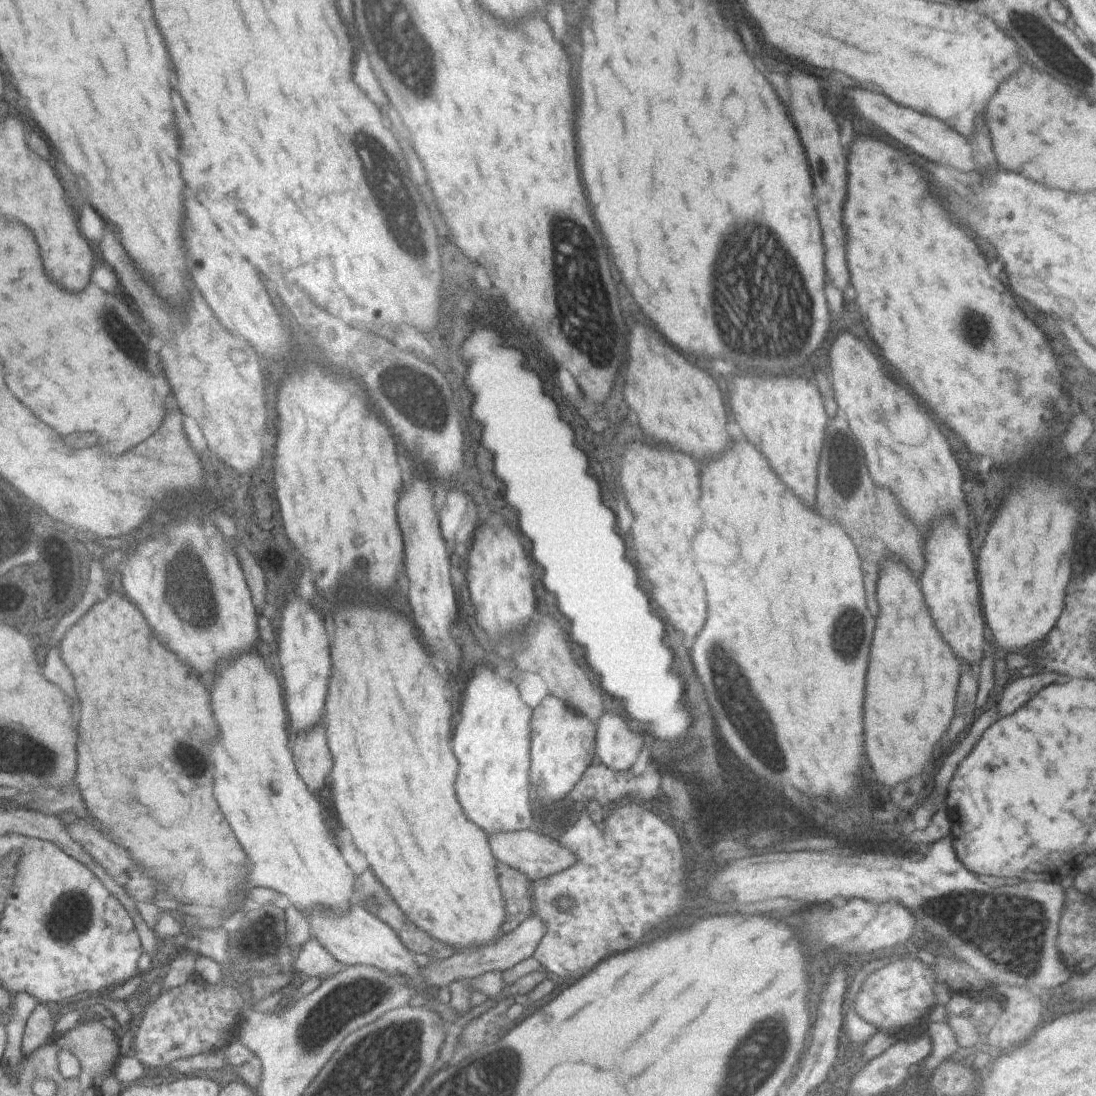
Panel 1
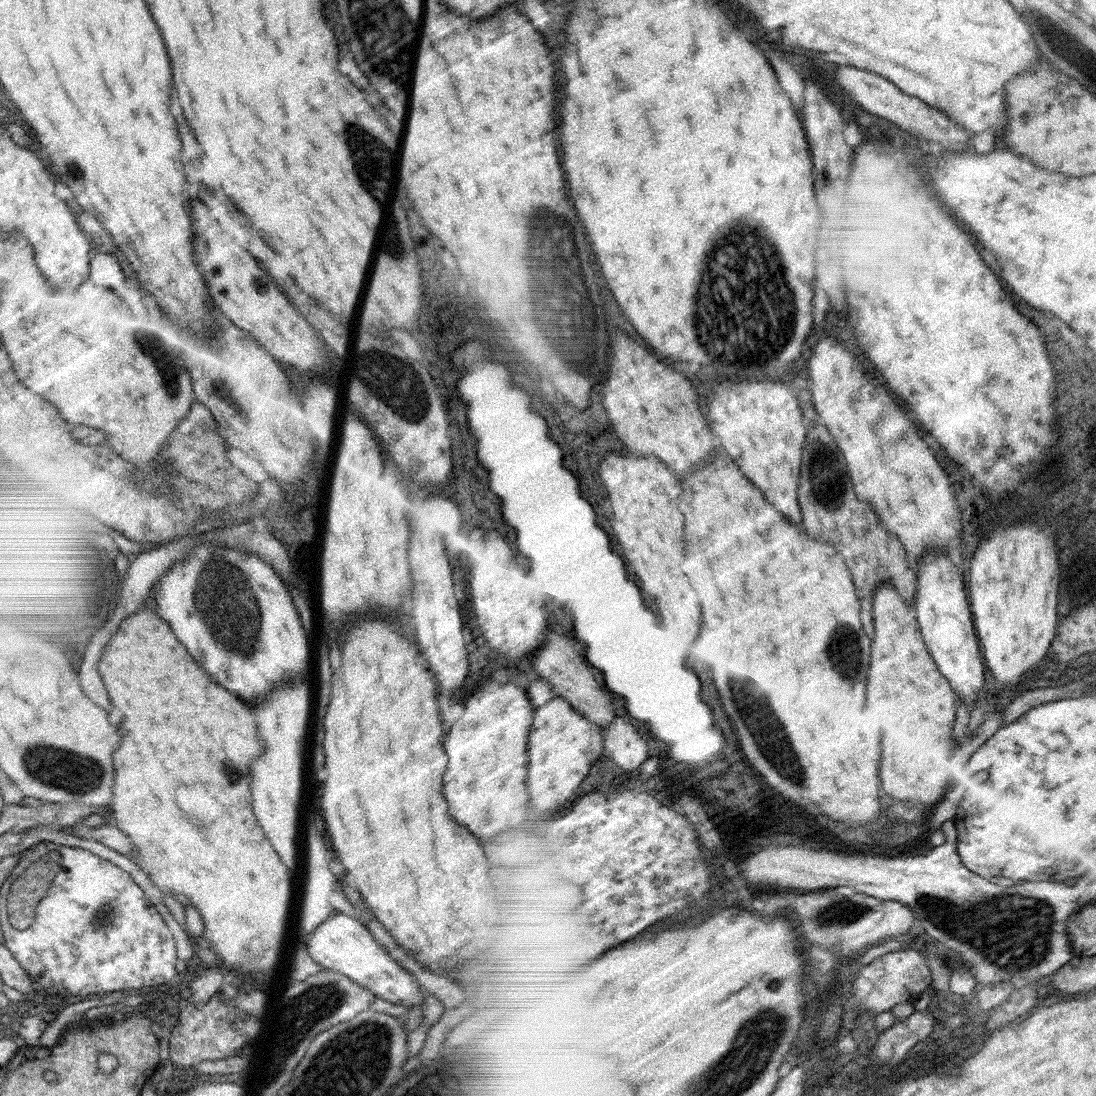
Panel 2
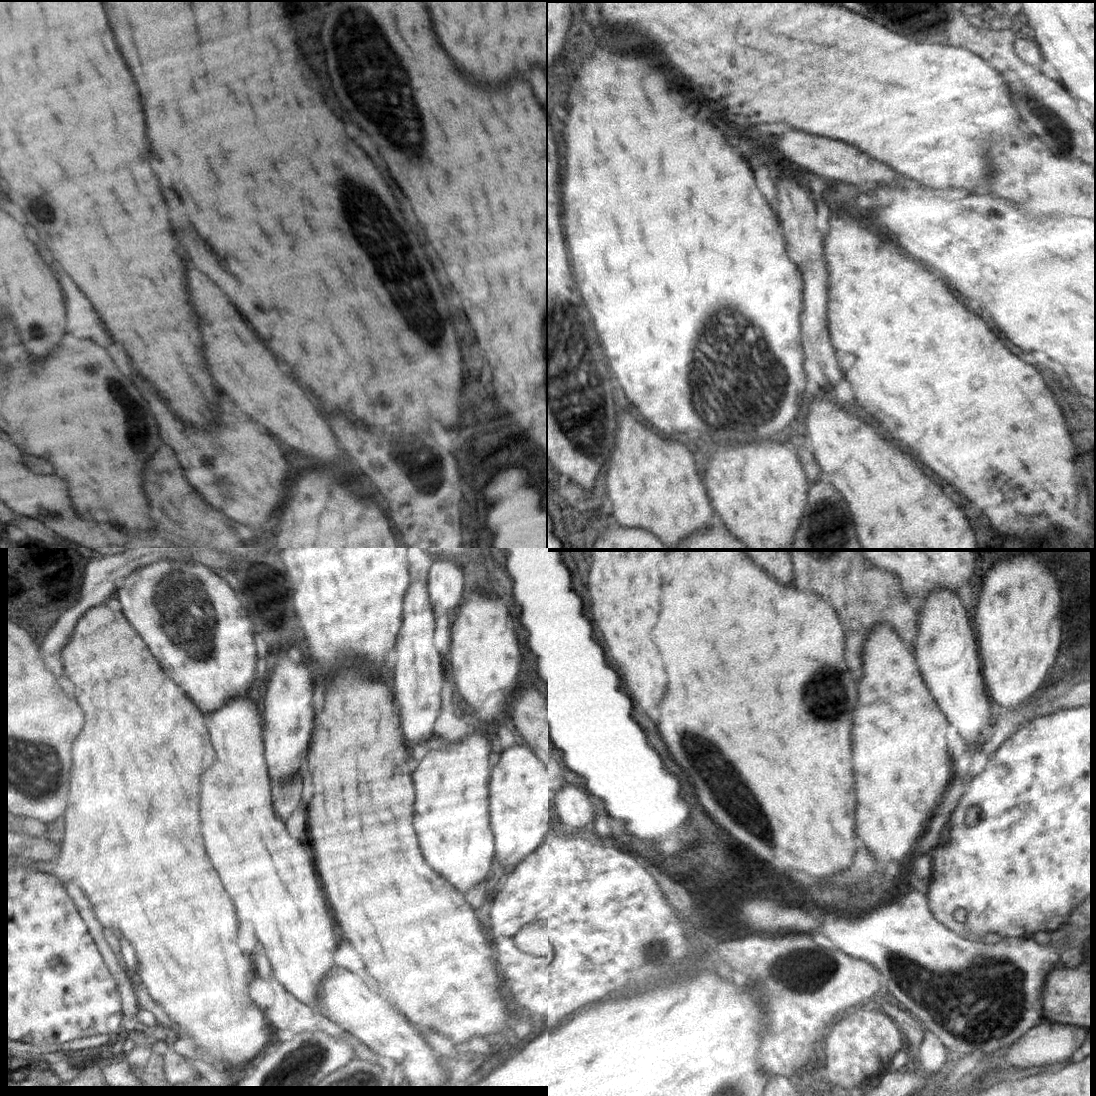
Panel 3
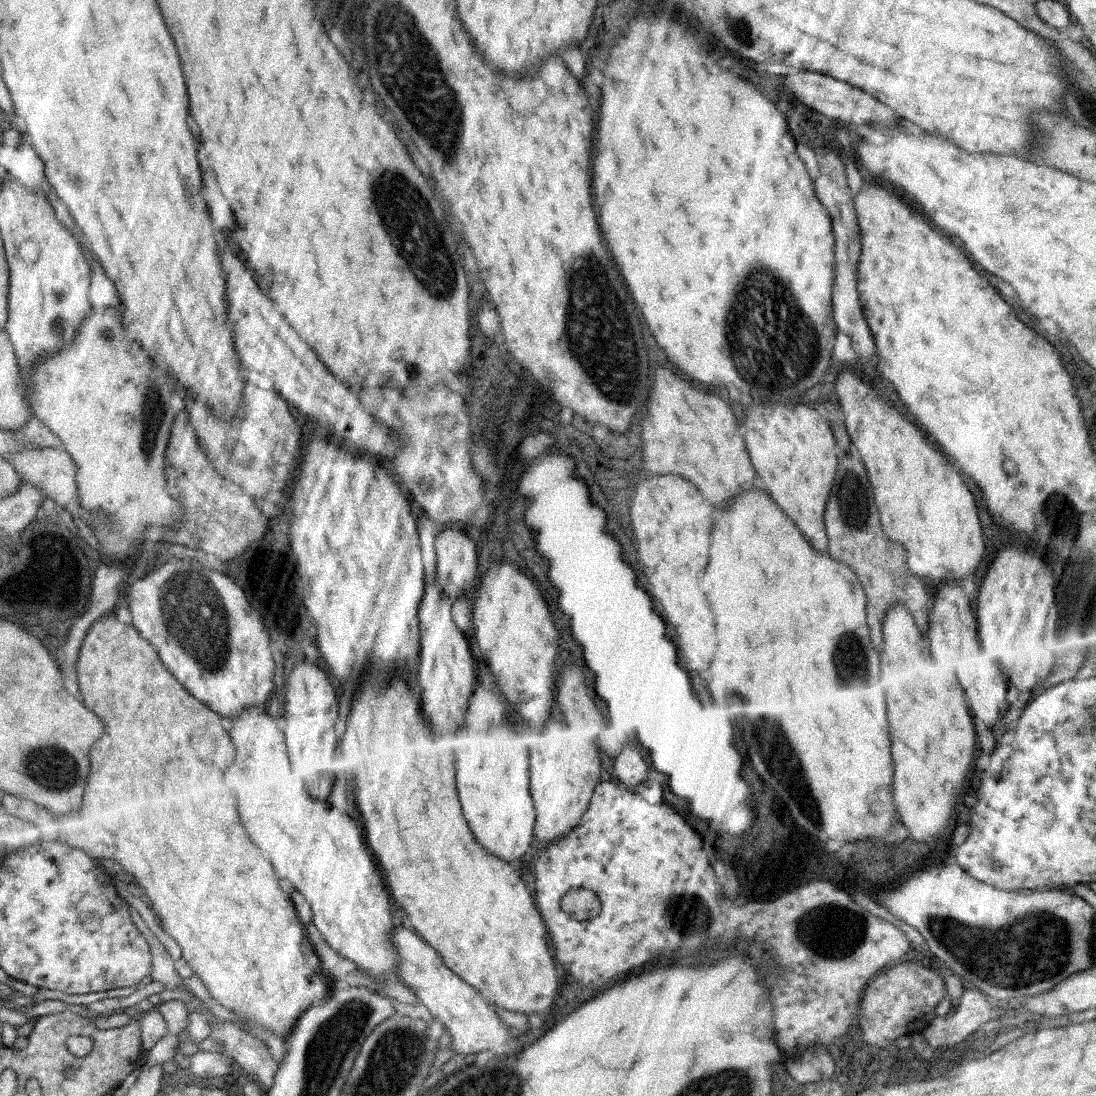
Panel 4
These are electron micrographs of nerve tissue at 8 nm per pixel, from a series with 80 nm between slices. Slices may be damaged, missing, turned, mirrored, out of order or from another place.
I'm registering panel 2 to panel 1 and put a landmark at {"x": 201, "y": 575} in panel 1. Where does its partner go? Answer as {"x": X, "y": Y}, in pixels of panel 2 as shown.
{"x": 234, "y": 580}

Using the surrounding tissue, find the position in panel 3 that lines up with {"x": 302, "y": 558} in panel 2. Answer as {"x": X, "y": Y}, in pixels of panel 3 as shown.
{"x": 255, "y": 572}

